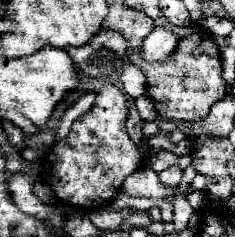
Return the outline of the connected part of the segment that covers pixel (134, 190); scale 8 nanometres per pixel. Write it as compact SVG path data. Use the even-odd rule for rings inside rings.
M143 167L143 169L139 169L139 173L129 175L127 181L123 183L123 189L133 197L147 195L147 197L155 197L155 199L167 197L167 193L177 191L177 187L163 185L159 181L159 173L155 173L151 167Z

